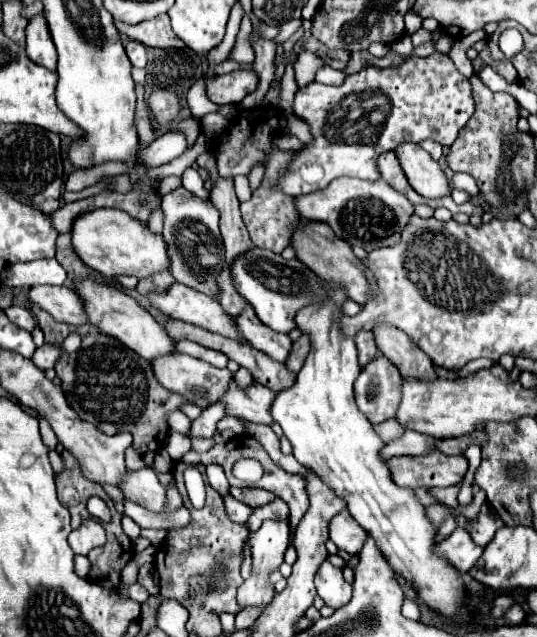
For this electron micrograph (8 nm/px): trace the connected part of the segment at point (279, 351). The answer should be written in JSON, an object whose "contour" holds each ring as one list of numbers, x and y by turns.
{"contour":[[250,305,242,311,240,317,236,317,236,323,238,323,242,335,246,337,246,341,250,341,252,347,256,347,258,351,266,353,274,361,286,363,288,353,292,349,292,339,288,335,284,335,284,345,282,345,282,335,272,331,270,327,266,327,258,319,258,315,254,313,254,309]]}

